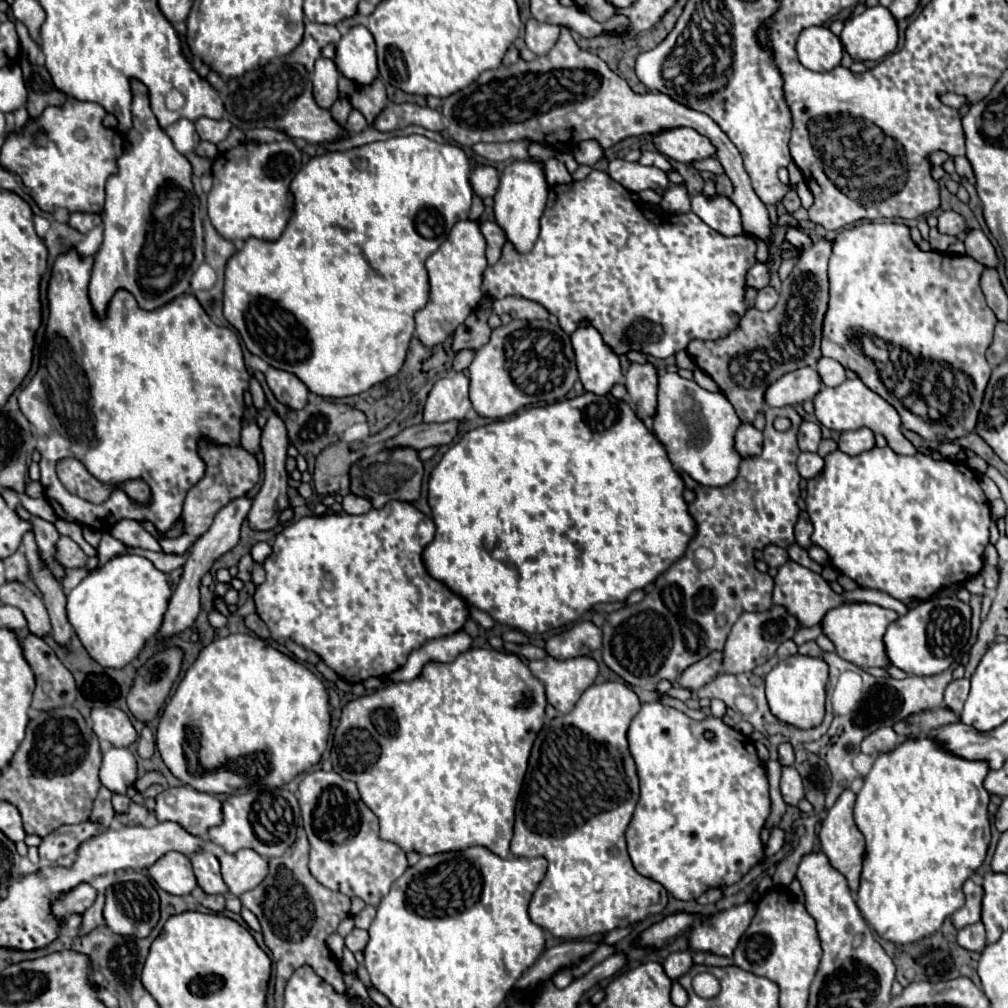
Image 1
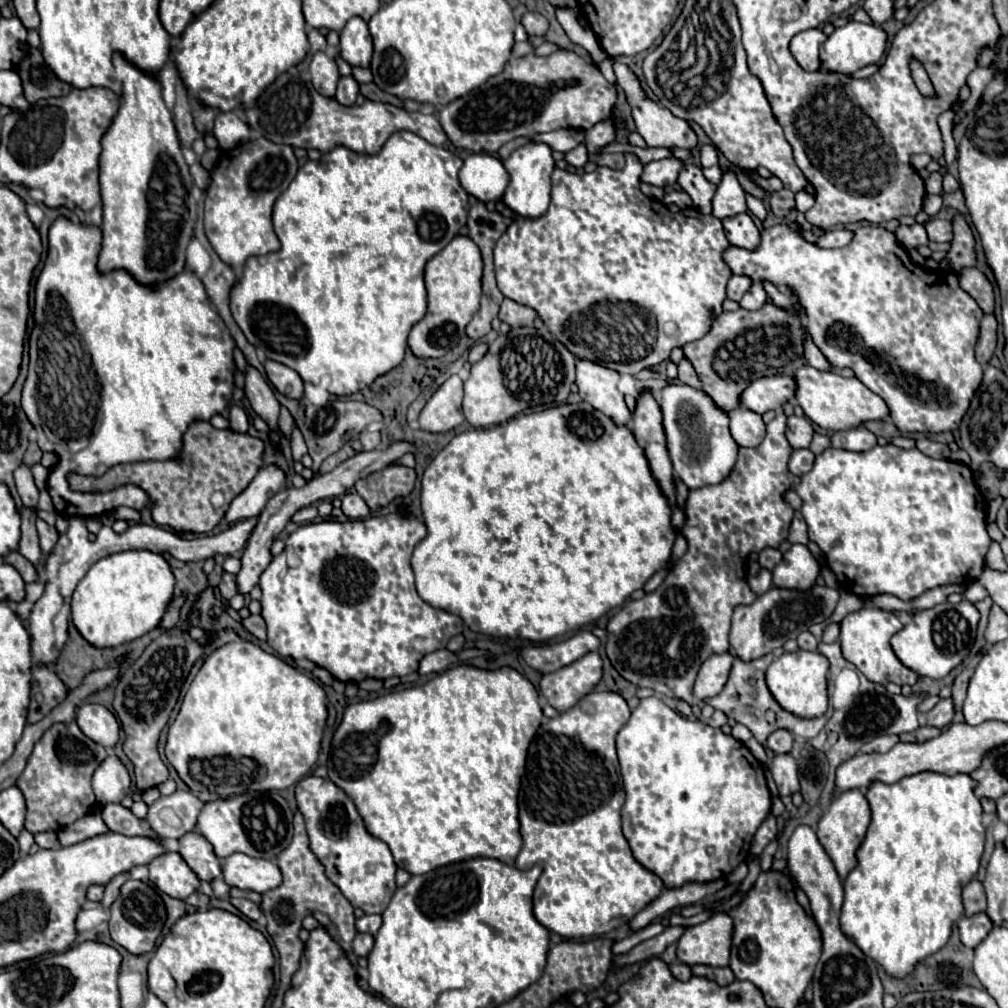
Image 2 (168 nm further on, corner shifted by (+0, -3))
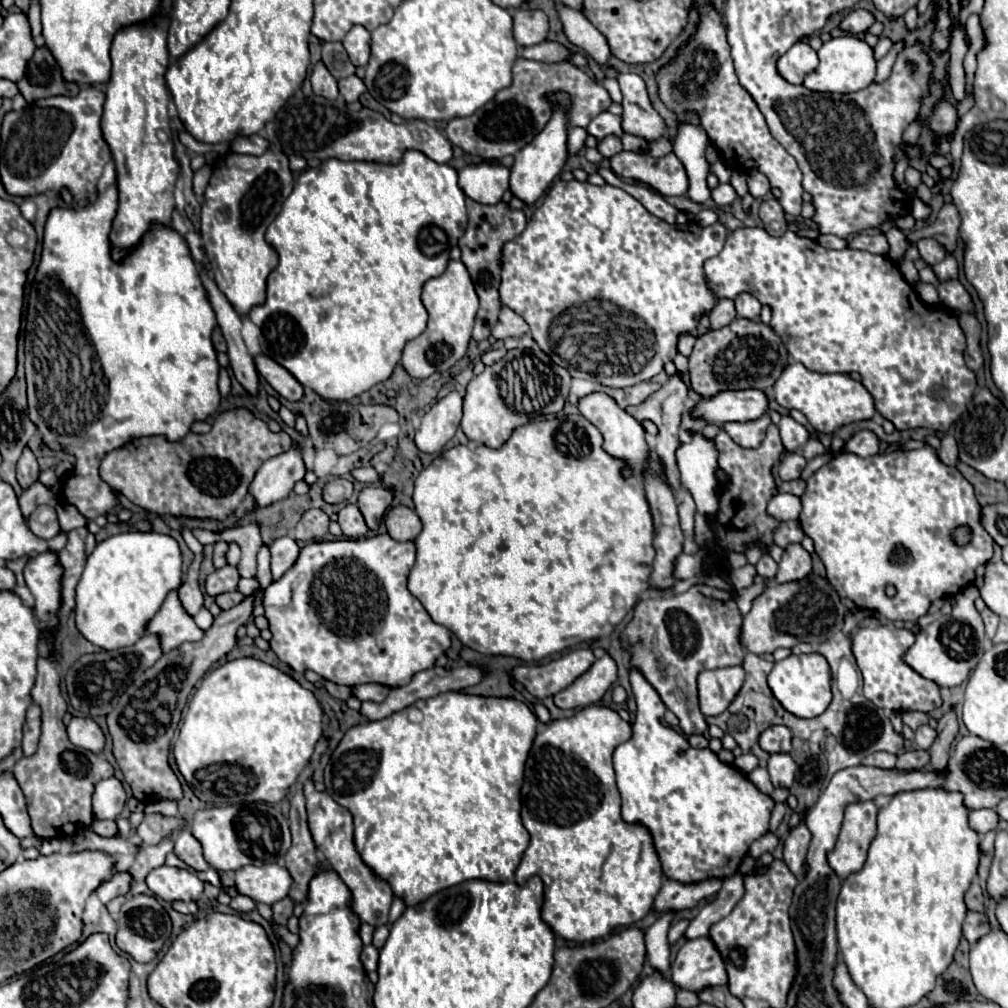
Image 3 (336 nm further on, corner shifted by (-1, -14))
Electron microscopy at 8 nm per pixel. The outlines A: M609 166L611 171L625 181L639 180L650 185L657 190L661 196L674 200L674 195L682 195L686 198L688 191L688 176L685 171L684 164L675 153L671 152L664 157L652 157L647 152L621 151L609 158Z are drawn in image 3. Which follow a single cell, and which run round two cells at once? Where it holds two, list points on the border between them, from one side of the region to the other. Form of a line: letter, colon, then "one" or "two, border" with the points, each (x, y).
A: one

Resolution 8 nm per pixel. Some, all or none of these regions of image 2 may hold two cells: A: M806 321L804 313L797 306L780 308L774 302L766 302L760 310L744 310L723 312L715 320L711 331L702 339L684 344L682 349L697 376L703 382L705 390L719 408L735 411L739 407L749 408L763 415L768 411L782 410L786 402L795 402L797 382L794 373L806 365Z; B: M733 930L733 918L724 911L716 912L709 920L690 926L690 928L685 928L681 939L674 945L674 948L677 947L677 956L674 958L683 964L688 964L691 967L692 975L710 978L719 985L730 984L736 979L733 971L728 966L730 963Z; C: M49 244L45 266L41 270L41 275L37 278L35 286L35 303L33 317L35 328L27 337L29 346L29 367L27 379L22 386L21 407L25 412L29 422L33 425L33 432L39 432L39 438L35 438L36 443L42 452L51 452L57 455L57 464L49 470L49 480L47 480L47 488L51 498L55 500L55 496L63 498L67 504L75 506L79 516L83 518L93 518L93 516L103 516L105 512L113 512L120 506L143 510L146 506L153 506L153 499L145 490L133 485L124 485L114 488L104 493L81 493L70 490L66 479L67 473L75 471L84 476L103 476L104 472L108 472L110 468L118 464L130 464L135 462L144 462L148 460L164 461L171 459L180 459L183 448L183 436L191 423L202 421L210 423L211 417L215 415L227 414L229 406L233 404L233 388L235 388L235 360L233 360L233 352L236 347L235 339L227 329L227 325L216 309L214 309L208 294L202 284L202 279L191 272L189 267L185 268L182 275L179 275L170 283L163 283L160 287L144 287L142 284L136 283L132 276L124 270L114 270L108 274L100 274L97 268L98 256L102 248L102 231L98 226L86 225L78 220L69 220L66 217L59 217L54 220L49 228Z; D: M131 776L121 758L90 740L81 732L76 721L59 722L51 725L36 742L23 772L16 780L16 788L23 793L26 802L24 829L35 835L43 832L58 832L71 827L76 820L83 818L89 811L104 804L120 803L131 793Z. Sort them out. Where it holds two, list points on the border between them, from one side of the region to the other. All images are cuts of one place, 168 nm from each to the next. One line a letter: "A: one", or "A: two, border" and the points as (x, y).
A: two, border (793, 375), (776, 374), (756, 379), (742, 392), (742, 406)
B: two, border (727, 966), (696, 963), (691, 967)
C: one
D: two, border (109, 750), (107, 755), (94, 769), (91, 776), (91, 786), (97, 805)

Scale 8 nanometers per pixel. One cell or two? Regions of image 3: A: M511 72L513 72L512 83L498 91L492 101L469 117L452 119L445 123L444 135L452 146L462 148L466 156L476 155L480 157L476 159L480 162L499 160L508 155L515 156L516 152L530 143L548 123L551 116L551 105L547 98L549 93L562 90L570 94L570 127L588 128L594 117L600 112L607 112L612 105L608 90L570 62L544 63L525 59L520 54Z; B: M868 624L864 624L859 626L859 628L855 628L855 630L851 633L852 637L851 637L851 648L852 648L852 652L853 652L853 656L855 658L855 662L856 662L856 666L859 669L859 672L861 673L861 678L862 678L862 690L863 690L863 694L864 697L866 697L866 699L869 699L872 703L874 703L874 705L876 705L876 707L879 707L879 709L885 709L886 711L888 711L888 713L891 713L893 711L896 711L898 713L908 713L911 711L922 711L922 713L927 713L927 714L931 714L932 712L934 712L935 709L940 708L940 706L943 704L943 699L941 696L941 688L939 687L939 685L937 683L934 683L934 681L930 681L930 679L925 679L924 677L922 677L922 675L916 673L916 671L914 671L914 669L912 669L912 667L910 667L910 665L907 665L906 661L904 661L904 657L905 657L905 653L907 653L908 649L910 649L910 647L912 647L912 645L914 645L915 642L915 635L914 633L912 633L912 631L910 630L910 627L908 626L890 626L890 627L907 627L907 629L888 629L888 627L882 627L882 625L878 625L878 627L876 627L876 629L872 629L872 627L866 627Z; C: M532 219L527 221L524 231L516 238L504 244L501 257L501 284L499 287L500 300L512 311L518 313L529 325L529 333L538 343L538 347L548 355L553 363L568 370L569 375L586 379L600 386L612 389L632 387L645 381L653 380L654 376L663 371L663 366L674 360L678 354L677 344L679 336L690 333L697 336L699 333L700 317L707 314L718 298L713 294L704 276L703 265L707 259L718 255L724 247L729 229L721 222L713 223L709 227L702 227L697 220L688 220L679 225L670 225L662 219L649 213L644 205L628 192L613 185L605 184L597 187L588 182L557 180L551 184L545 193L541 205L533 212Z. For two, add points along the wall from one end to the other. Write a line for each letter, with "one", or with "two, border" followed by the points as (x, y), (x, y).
A: one
B: one
C: one

